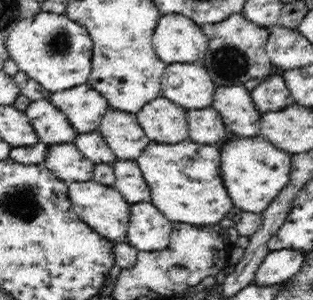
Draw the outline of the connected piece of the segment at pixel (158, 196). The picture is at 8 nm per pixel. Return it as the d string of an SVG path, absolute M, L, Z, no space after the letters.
M189 138L176 143L150 141L136 161L149 186L151 202L172 224L218 227L230 216L234 203L220 178L220 150L216 146L202 146Z

